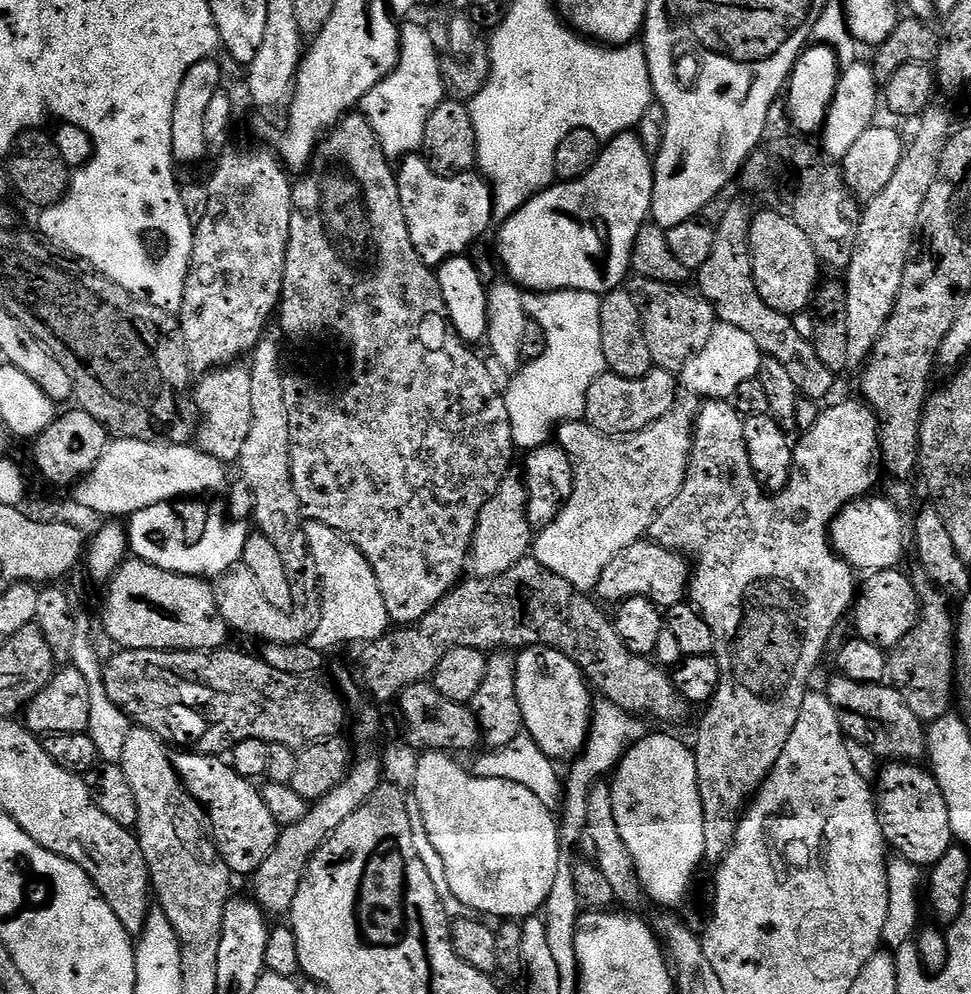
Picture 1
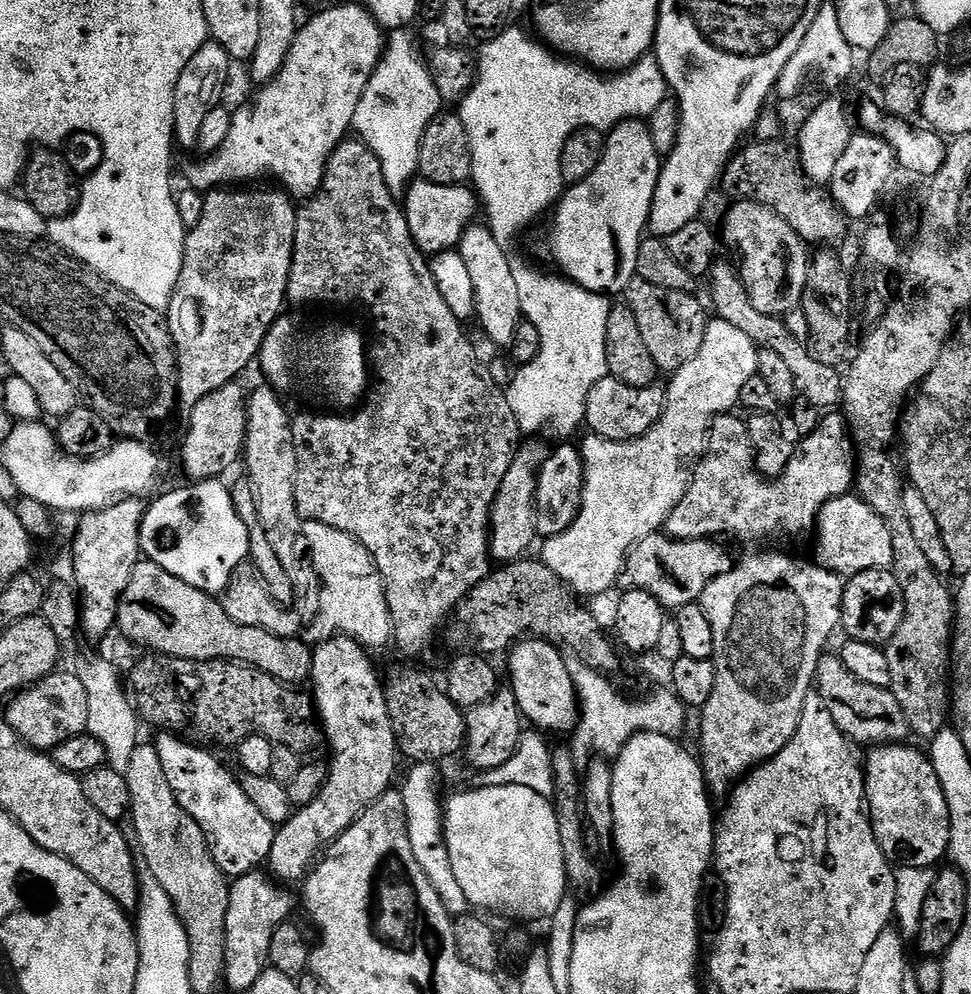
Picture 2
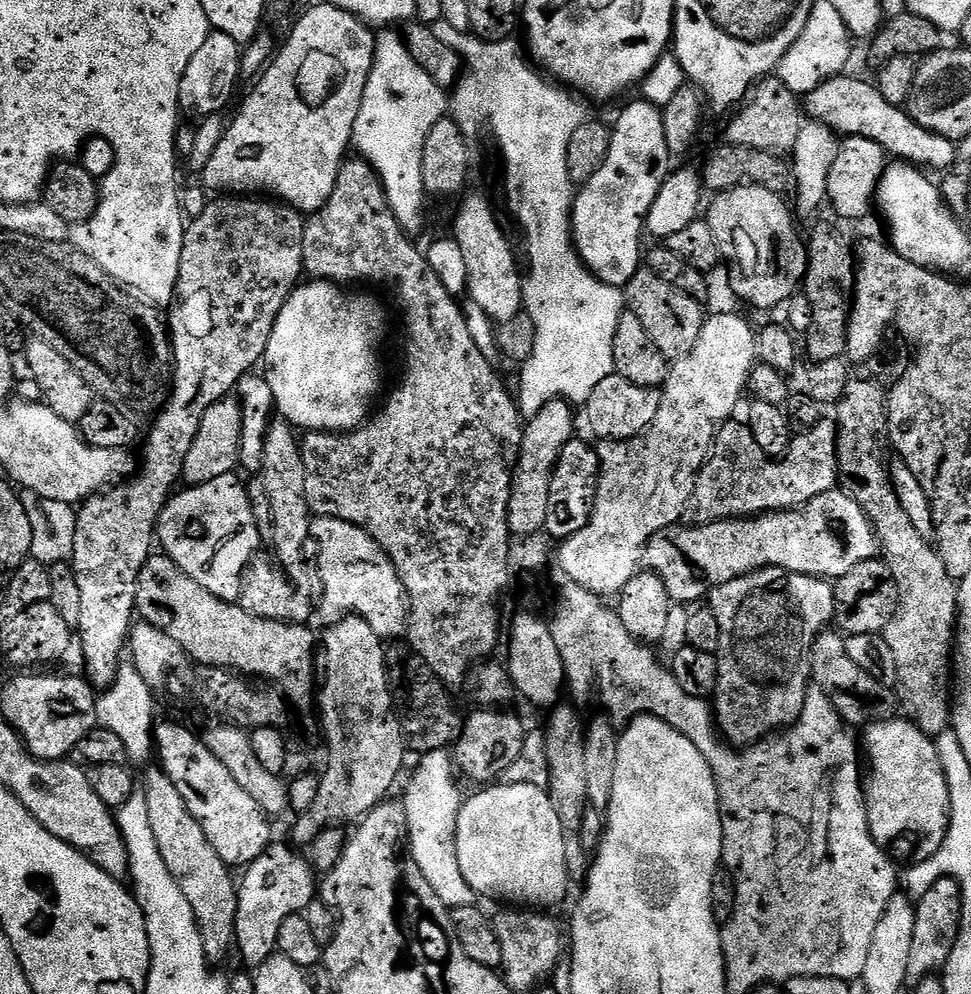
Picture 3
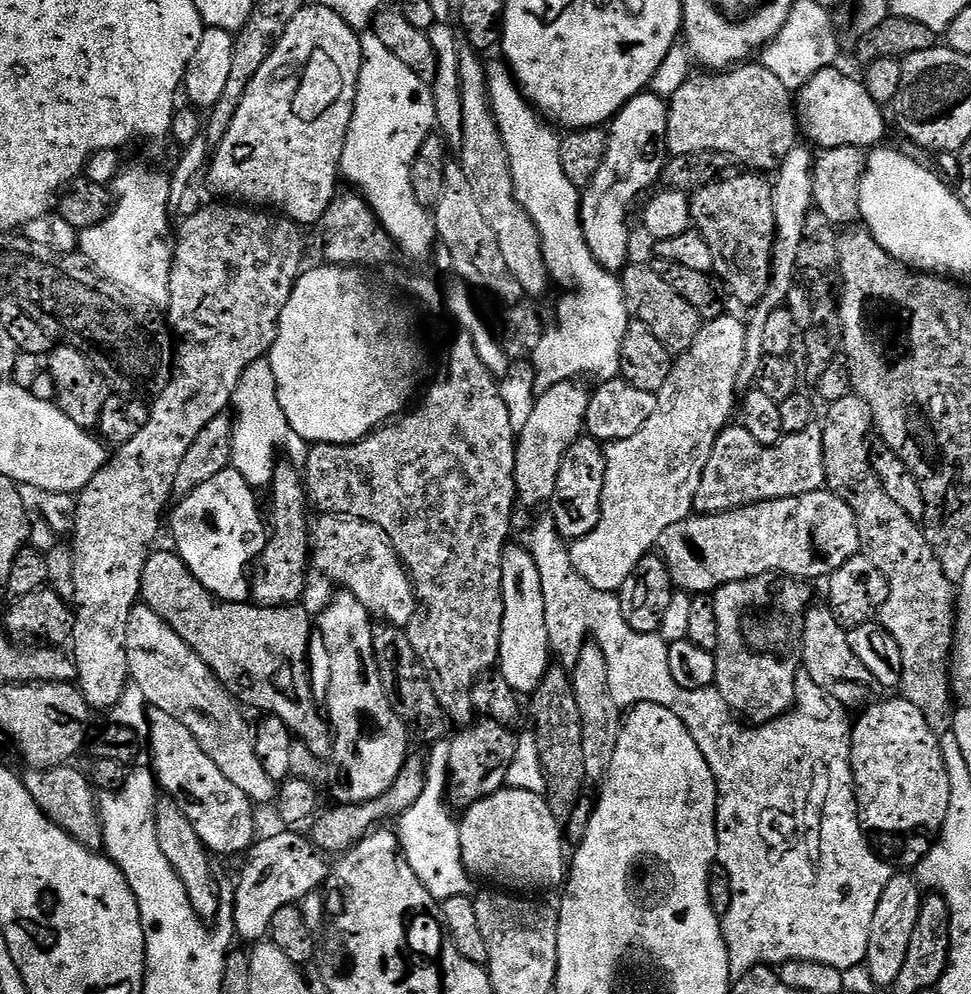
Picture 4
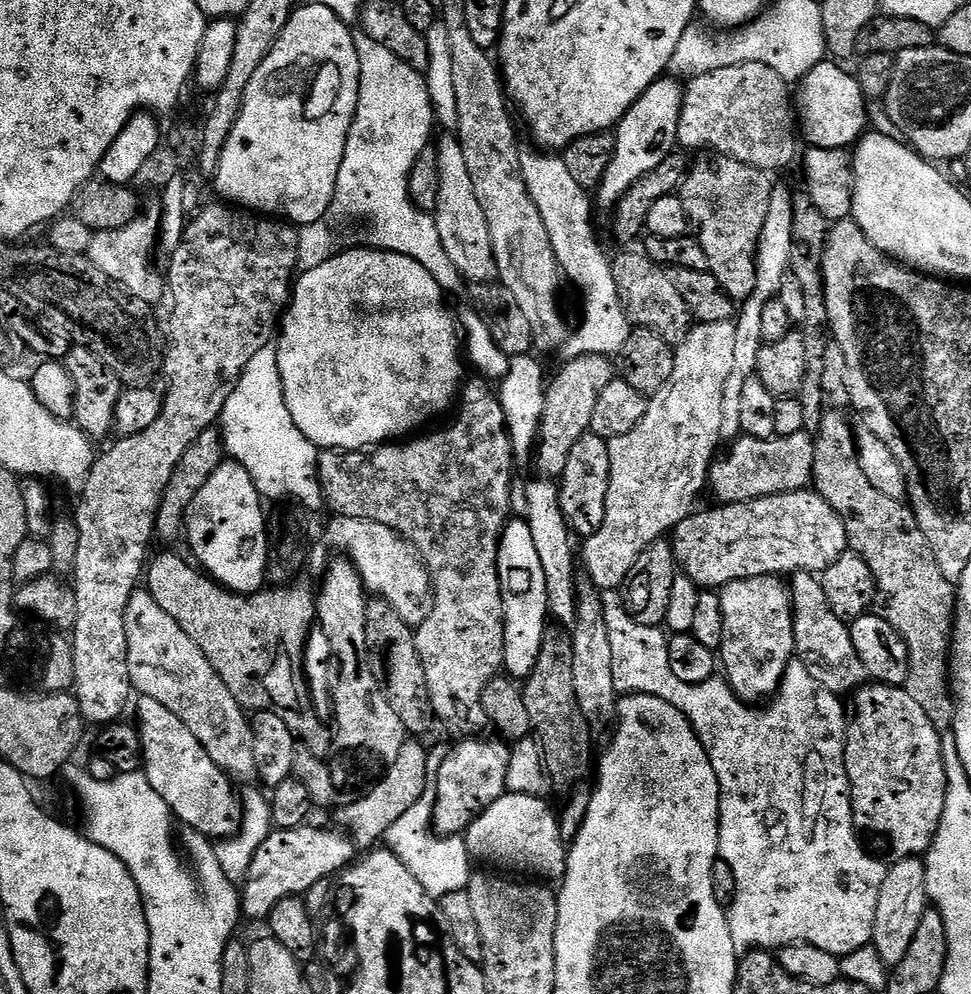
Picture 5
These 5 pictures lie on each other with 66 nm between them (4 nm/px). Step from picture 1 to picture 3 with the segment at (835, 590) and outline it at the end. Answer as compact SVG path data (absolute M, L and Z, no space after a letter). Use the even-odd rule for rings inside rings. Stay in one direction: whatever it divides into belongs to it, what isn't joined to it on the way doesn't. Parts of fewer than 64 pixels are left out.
M821 418L811 427L793 435L783 456L769 458L754 442L754 434L747 423L725 422L715 435L714 460L716 472L711 466L701 471L696 481L696 491L692 497L690 516L698 524L712 524L715 520L738 520L756 518L761 513L784 512L803 508L816 495L835 489L838 484L838 458L836 457L836 422L832 418ZM761 568L759 572L751 572L749 576L734 578L718 586L710 593L711 600L710 609L720 632L714 653L714 724L729 745L742 749L769 739L800 719L810 687L812 647L821 632L833 623L836 614L835 590L827 579L803 576L780 568Z

